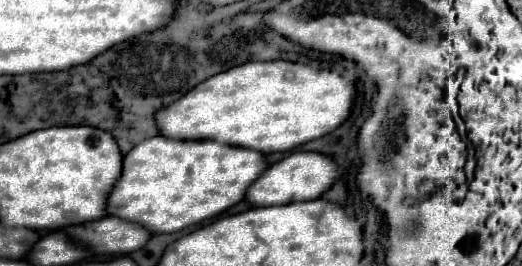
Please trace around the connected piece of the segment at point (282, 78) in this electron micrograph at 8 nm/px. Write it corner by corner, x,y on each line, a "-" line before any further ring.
289,60
247,62
243,66
235,66
227,72
207,78
203,84
189,90
177,102
159,110
157,126
163,136
181,140
217,140
231,146
253,148
263,154
289,152
305,142
327,136
335,128
339,128
351,116
353,100
355,100
355,86
351,84
351,80
333,70

